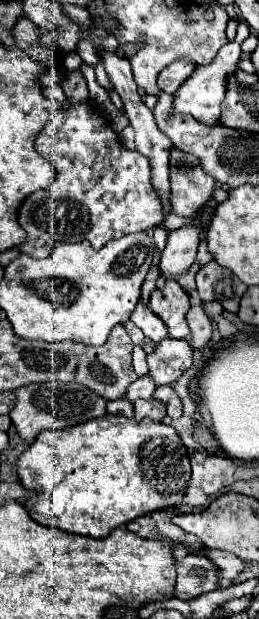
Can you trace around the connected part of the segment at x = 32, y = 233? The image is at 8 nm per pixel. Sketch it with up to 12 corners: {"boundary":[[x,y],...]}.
{"boundary":[[96,105],[56,111],[48,189],[18,209],[20,253],[162,223],[142,153]]}

